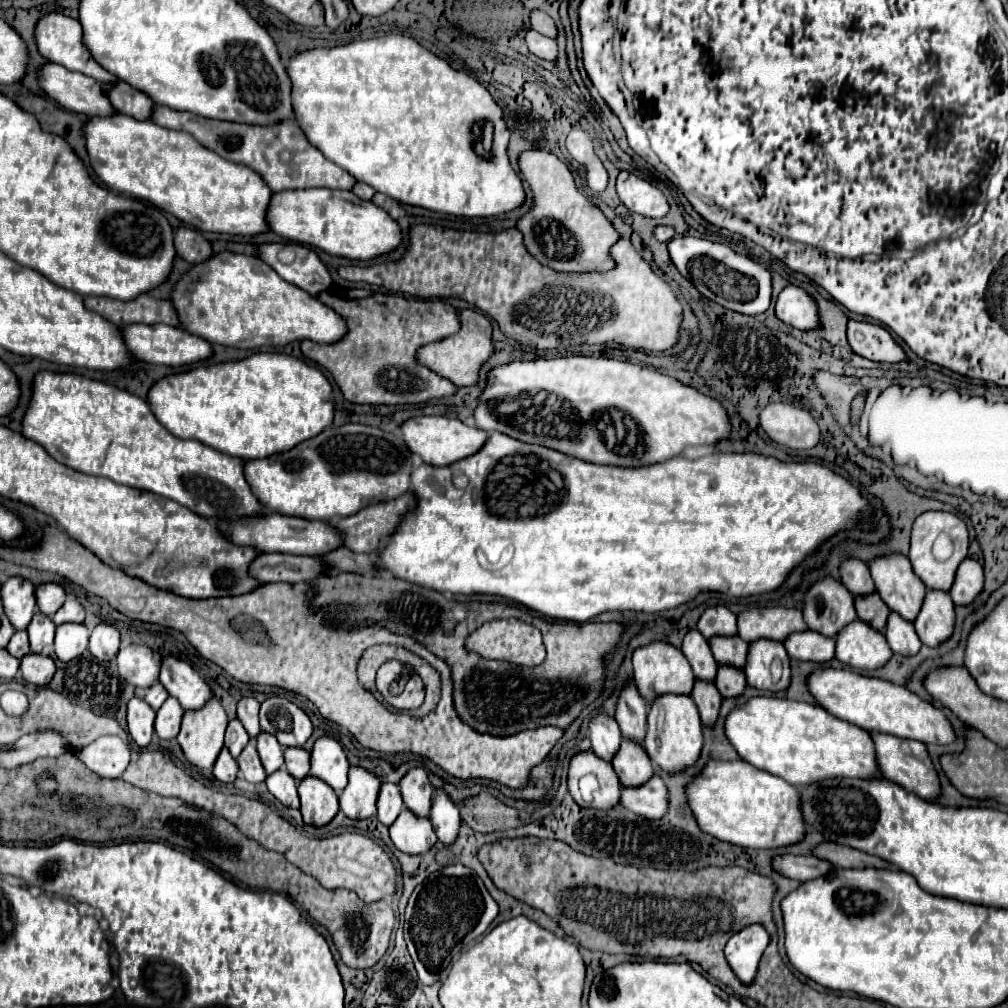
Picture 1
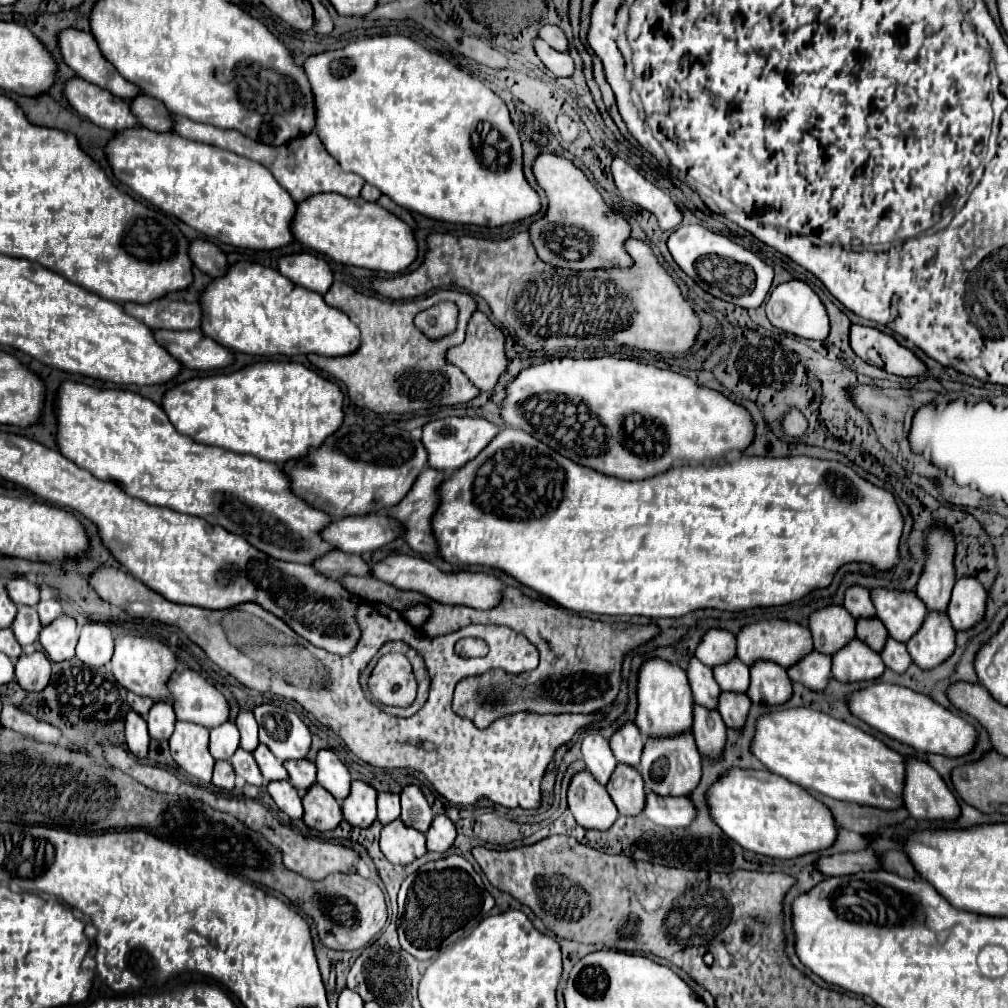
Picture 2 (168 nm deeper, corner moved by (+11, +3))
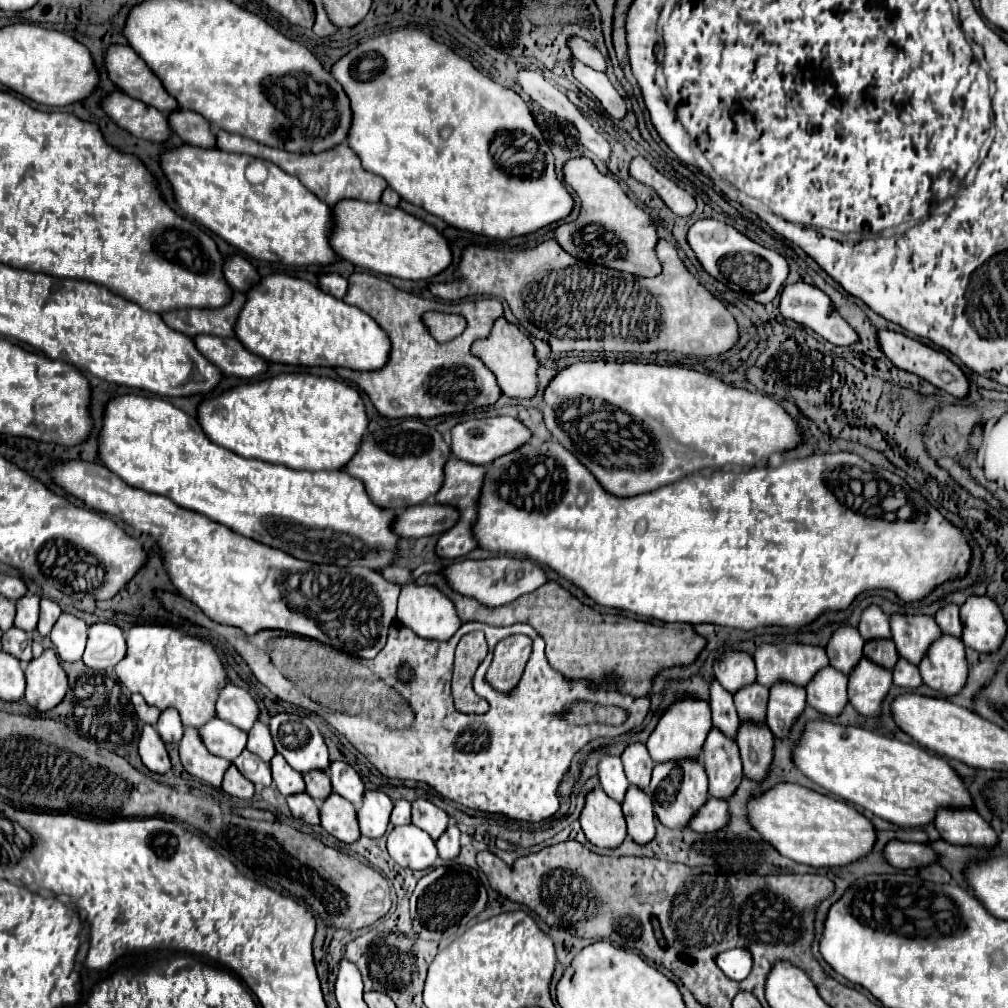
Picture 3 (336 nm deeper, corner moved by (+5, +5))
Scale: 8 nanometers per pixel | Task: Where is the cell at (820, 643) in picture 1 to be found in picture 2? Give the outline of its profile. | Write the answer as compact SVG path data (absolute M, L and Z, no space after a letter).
M811 652L801 662L791 666L787 674L793 682L799 682L813 692L825 692L831 680L831 656Z

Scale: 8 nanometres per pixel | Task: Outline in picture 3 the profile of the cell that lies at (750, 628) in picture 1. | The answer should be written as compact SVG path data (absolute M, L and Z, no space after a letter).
M797 642L761 644L755 650L753 660L757 666L757 682L767 688L779 680L805 686L817 670L829 664L821 646Z

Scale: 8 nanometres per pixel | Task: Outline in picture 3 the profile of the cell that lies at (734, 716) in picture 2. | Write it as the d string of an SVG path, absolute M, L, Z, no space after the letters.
M741 720L737 730L737 746L741 750L743 772L753 780L767 776L773 758L773 734L763 722Z

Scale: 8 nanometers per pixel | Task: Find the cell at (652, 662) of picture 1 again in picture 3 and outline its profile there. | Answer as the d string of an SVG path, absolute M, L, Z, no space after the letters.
M683 696L675 700L659 718L655 730L647 740L647 750L653 762L667 762L675 758L699 758L703 742L707 738L707 730L711 730L711 712L709 704L701 698Z

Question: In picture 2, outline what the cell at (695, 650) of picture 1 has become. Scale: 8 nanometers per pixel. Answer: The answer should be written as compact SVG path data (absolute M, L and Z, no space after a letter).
M691 658L687 678L689 678L691 690L693 690L695 702L709 710L717 710L717 696L721 694L721 688L713 678L711 668L701 664L697 658Z

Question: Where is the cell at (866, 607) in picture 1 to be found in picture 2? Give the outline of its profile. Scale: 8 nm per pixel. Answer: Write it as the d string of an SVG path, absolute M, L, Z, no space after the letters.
M869 618L869 620L857 620L857 640L869 644L875 652L881 652L887 640L887 630L881 620Z

